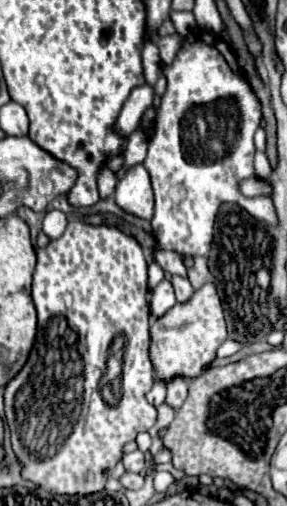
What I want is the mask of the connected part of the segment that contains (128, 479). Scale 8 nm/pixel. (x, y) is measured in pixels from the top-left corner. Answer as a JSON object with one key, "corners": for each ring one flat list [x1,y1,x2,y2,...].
{"corners":[[126,472,124,476,120,476,120,484,124,488,130,488,130,490,138,490,144,486,144,476,142,474,134,474,134,472]]}

